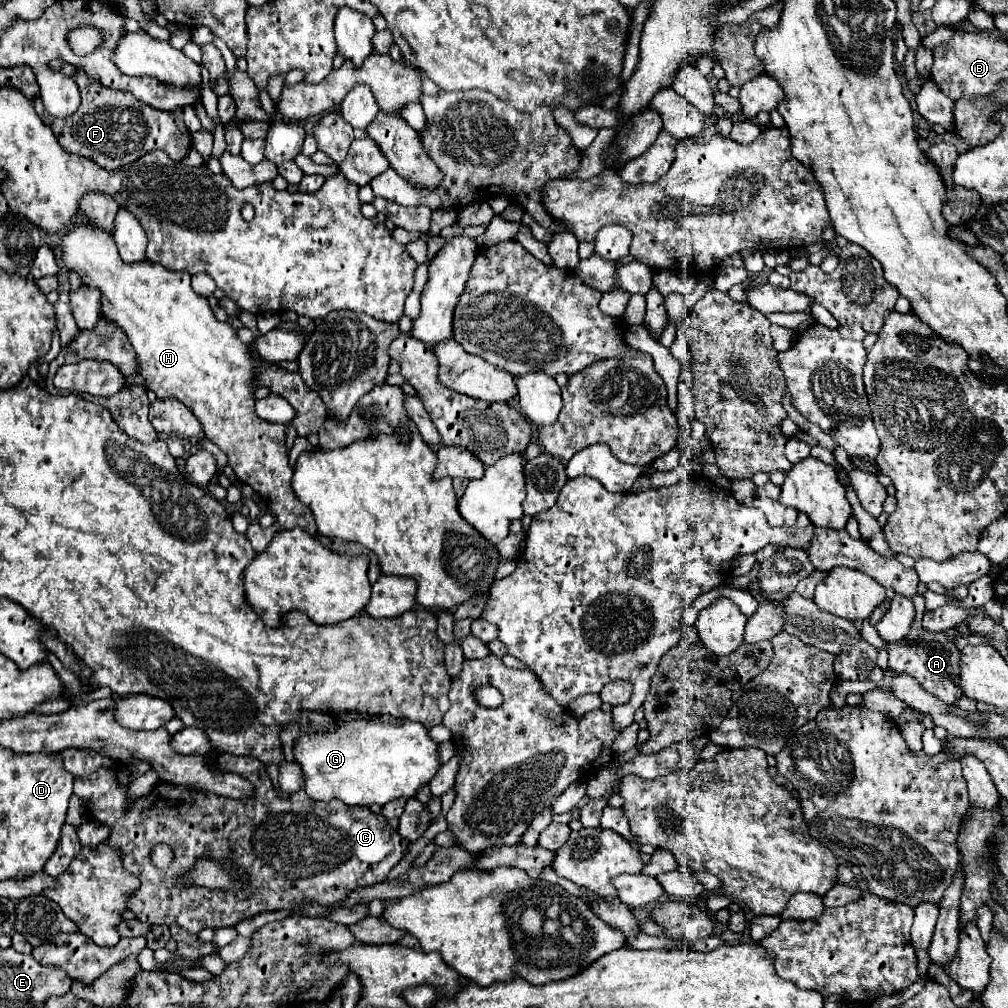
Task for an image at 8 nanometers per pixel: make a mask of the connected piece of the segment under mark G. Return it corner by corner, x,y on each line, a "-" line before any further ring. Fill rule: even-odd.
345,713
343,719
335,719
333,731
315,731
301,733
295,741
295,759
303,773
303,789
311,799
331,801
339,799
345,805
385,805
397,797
415,797
417,789
429,783
439,769
437,743
429,737
429,731
421,723
409,719
397,719
391,715
363,715
363,713

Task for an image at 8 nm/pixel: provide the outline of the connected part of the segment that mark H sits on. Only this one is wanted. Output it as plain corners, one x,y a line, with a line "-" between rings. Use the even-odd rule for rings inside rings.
77,223
73,231
69,231
61,243
61,261
69,271
79,273
81,283
87,287
95,287
101,291
101,311
103,317
107,317
111,323
123,329
123,333
129,337
137,359
141,363
141,377
151,387
151,391
159,399
179,399
185,407
191,409
191,413
199,419
203,433
209,441
213,441
221,451
227,453
229,465
233,467
237,479
241,483
247,483
255,489
255,493
265,501
269,511
277,517
279,525
283,529
301,527
309,535
317,535
317,527
313,523
313,515
309,507
305,507
297,495
291,489
291,475
293,469
289,465
289,451
285,447
285,429
289,425
273,425
257,417
255,413
255,399
249,389
251,379
257,375
259,385
271,387
273,393
285,397
297,411
297,417
293,419
293,427
297,429
299,437
307,437
311,433
317,433
327,417
327,407
321,401
321,397
311,391
299,373
287,373
275,365
261,365
249,351
247,343
241,343
237,339
237,331
229,323
219,323
207,303
205,297
199,297
191,287
191,275
187,271
167,271
159,263
123,263
115,241
107,231
101,231
101,227
93,227
91,223

